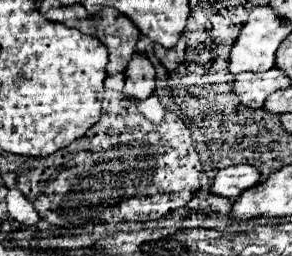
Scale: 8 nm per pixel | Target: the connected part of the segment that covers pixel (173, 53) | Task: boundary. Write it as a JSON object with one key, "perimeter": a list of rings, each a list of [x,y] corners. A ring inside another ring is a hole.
{"perimeter":[[[184,36],[178,40],[178,44],[176,44],[174,48],[164,48],[164,46],[154,44],[154,52],[156,52],[158,60],[162,62],[162,66],[164,66],[168,72],[176,70],[176,68],[184,62],[184,50],[186,50],[186,40],[184,40]]]}

